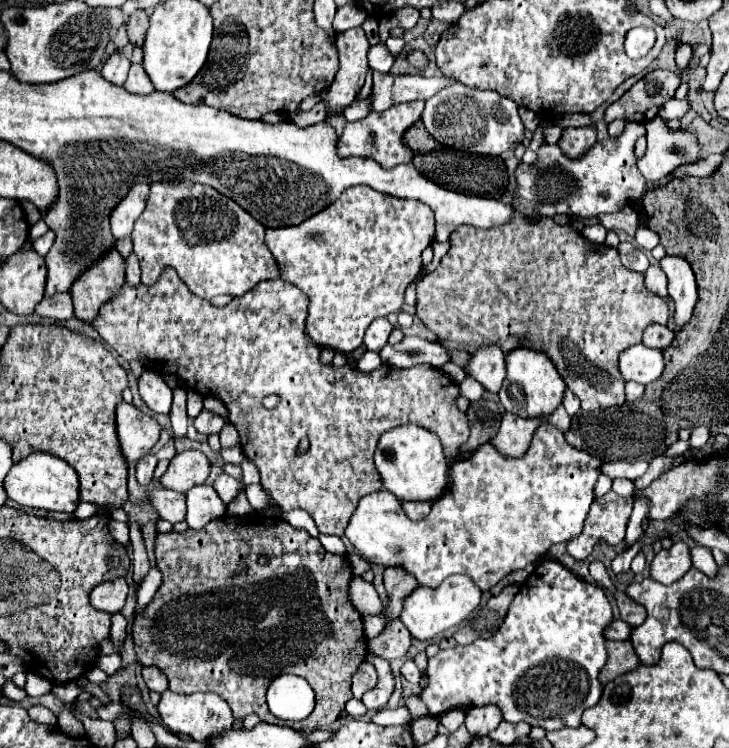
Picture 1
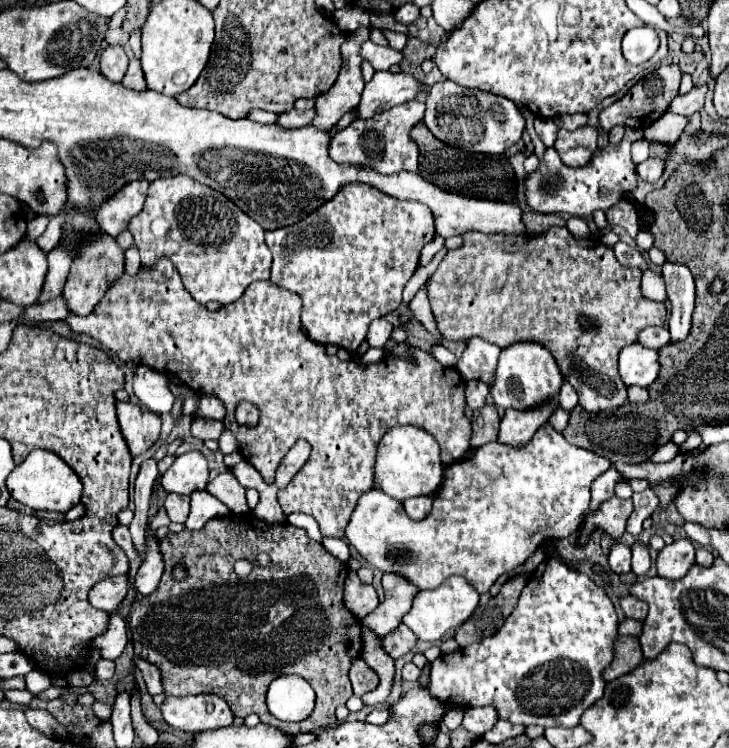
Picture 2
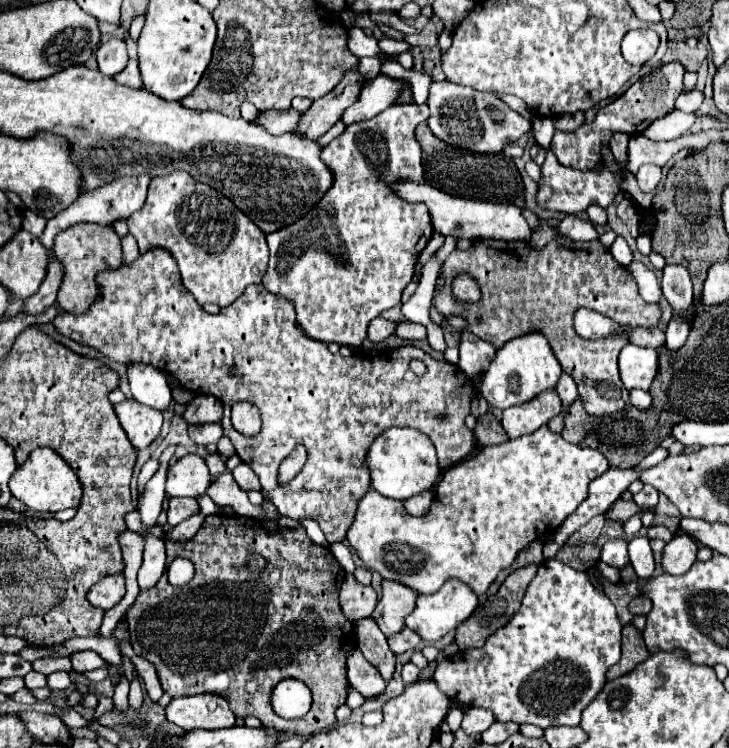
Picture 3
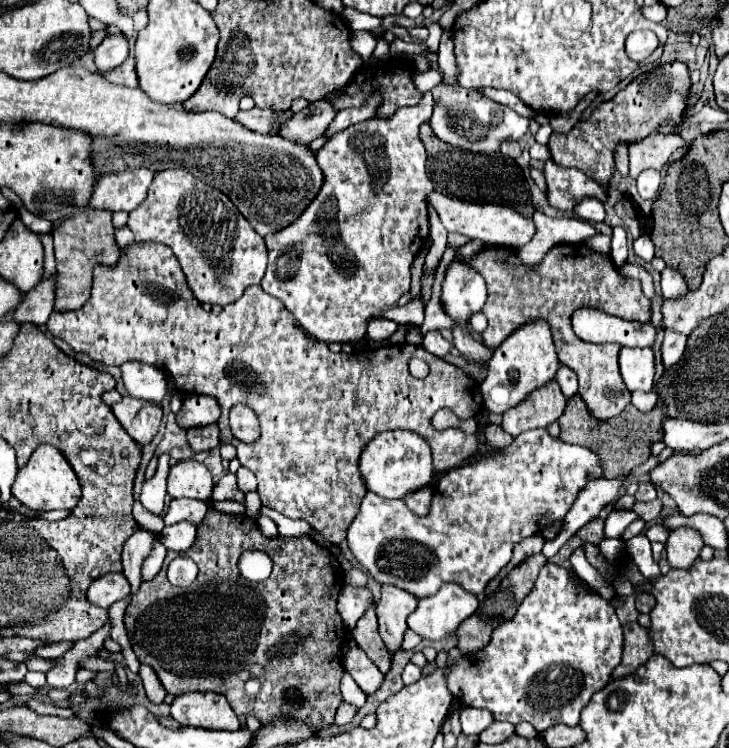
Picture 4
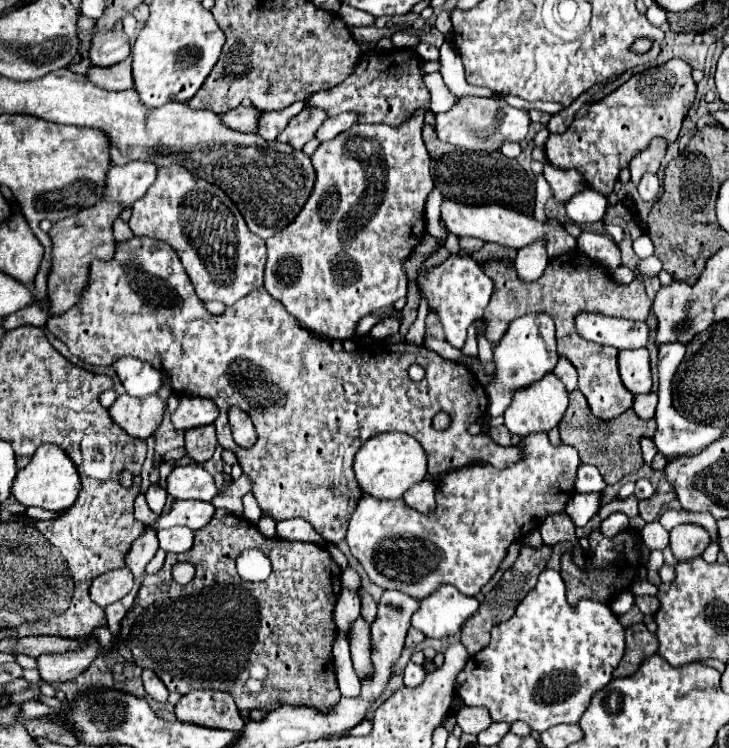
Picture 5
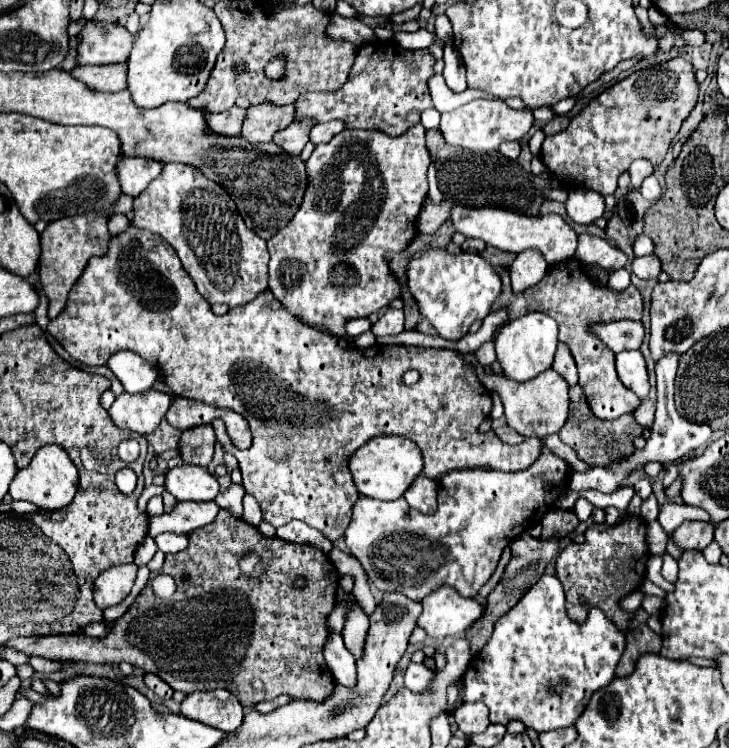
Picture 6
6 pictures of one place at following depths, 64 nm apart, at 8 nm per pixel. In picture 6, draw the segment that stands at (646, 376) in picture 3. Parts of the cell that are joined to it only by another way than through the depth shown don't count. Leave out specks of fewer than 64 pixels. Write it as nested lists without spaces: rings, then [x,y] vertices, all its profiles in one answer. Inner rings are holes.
[[[628,350],[628,352],[616,354],[616,372],[620,382],[628,390],[632,390],[638,398],[644,400],[648,396],[648,390],[650,390],[648,372],[640,350]]]

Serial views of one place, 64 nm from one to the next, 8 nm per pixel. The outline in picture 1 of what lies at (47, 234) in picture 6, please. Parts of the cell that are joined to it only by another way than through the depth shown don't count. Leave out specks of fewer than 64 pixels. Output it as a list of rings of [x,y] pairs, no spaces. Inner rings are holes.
[[[116,248],[112,252],[106,252],[88,268],[88,272],[82,272],[76,278],[76,284],[68,292],[72,292],[72,304],[74,304],[74,316],[78,320],[90,322],[96,314],[100,304],[110,300],[120,286],[124,284],[124,258]]]

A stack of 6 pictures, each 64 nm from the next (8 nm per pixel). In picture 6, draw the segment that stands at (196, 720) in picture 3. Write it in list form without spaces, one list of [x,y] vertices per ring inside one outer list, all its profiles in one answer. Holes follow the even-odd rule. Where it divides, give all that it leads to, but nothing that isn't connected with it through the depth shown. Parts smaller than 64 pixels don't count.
[[[228,690],[192,692],[184,698],[180,714],[222,732],[234,732],[242,724],[244,708]]]

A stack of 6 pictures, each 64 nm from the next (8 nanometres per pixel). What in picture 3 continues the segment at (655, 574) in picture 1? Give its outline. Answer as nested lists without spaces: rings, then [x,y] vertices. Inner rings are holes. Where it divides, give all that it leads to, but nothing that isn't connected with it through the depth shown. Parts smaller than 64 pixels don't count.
[[[684,532],[674,534],[664,548],[664,556],[662,556],[664,572],[674,576],[688,572],[690,566],[696,562],[696,552],[698,552],[698,544],[696,540],[692,540],[692,536]]]

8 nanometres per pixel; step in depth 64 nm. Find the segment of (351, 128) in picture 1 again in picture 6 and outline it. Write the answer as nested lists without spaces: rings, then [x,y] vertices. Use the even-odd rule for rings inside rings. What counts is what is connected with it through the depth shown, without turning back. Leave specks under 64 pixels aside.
[[[416,124],[412,126],[404,136],[400,138],[390,138],[382,132],[364,132],[364,130],[344,130],[340,134],[336,134],[330,142],[326,144],[320,144],[314,148],[312,156],[308,158],[306,162],[306,172],[308,172],[308,188],[304,192],[304,200],[296,212],[296,216],[288,222],[286,228],[282,228],[276,236],[272,236],[268,240],[268,250],[270,250],[270,286],[268,290],[284,304],[284,308],[288,312],[292,312],[298,320],[302,320],[304,324],[310,324],[318,330],[324,330],[324,332],[330,332],[334,336],[344,336],[344,322],[346,320],[352,320],[352,318],[366,318],[370,316],[372,312],[378,312],[380,308],[388,306],[390,300],[394,300],[398,294],[400,294],[400,288],[398,288],[398,282],[394,280],[394,276],[390,274],[388,270],[388,264],[384,262],[384,254],[394,250],[394,252],[402,252],[410,240],[418,234],[416,226],[414,226],[414,220],[418,218],[418,212],[424,204],[424,198],[428,194],[428,180],[426,180],[426,170],[428,170],[428,164],[430,164],[430,154],[428,154],[428,148],[426,148],[426,142],[424,142],[424,134],[426,134],[426,128],[422,124]]]

